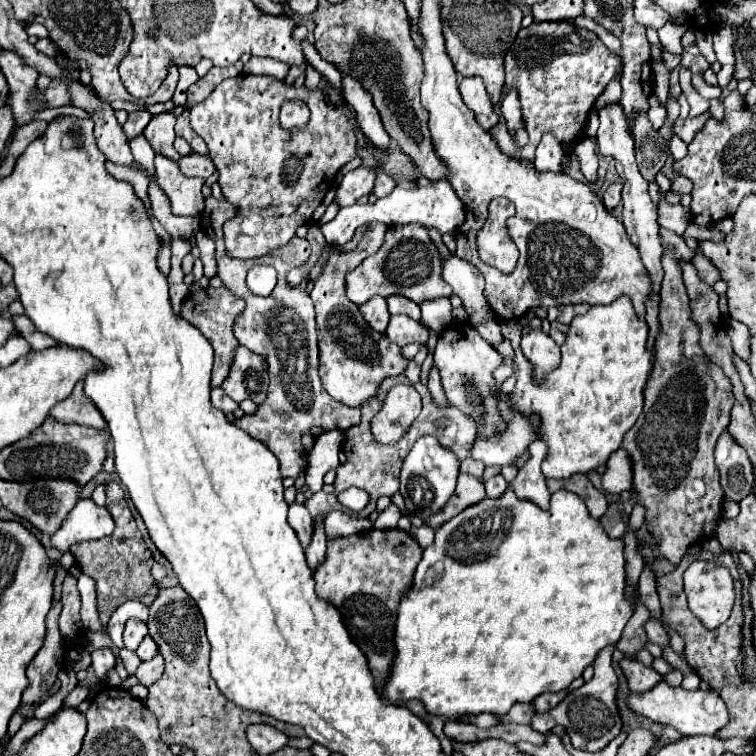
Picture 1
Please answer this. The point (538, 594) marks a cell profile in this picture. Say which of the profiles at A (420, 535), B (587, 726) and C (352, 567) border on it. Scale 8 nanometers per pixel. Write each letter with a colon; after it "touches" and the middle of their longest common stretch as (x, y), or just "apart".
A: touches (433, 540)
B: touches (601, 651)
C: touches (395, 623)

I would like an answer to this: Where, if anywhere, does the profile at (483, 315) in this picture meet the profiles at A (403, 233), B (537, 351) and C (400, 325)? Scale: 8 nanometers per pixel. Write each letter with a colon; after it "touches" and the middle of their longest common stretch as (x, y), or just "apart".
A: touches (445, 280)
B: apart
C: apart

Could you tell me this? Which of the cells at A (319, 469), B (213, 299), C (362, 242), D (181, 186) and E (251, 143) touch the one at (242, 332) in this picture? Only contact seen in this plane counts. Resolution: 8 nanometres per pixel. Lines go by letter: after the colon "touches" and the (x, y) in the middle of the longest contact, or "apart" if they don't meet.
A: touches (328, 430)
B: touches (238, 314)
C: touches (321, 379)
D: touches (203, 208)
E: touches (245, 258)

